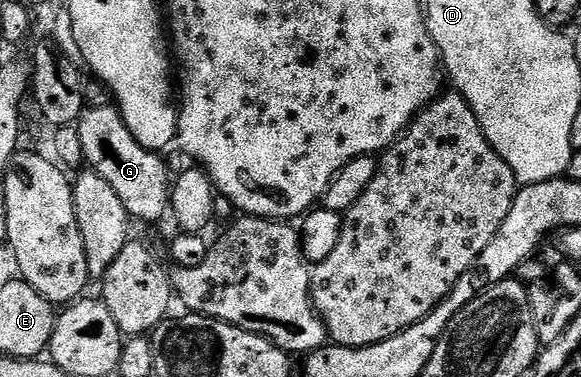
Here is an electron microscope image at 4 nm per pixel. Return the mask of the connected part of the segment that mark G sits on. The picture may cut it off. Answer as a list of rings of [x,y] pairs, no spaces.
[[[85,107],[78,121],[81,134],[84,164],[102,178],[122,198],[129,217],[136,220],[160,220],[170,208],[170,175],[164,165],[164,156],[143,148],[130,134],[126,122],[120,117],[120,110],[109,108]]]

